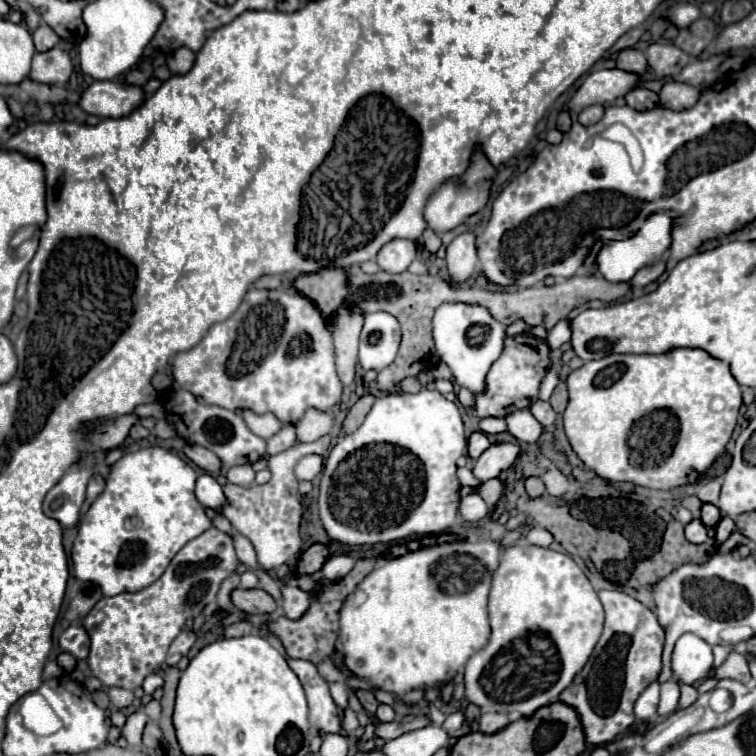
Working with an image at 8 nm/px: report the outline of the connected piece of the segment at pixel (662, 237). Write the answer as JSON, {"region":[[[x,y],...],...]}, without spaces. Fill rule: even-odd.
{"region":[[[652,214],[646,220],[646,224],[640,228],[640,232],[634,234],[632,238],[626,238],[620,242],[608,242],[598,254],[598,260],[596,260],[598,272],[610,282],[628,282],[636,274],[636,270],[664,256],[664,252],[670,248],[670,226],[672,226],[672,220],[666,214]]]}

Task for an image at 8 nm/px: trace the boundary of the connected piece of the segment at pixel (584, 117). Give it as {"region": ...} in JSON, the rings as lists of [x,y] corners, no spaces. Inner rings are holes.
{"region":[[[590,106],[590,108],[584,108],[580,114],[578,114],[578,122],[582,126],[590,126],[590,124],[596,124],[604,114],[604,106]]]}

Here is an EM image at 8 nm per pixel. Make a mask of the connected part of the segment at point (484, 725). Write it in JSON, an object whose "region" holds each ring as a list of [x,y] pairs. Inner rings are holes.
{"region":[[[482,712],[480,720],[478,720],[478,730],[482,734],[494,734],[494,732],[500,732],[502,728],[506,728],[508,724],[510,724],[510,720],[502,712]]]}

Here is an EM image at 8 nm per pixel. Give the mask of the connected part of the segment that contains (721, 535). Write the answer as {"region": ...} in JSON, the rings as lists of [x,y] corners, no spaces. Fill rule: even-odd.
{"region":[[[724,516],[724,518],[718,522],[718,526],[716,526],[716,540],[714,540],[714,546],[718,548],[718,546],[732,534],[732,530],[734,530],[734,520],[728,518],[728,516]]]}

